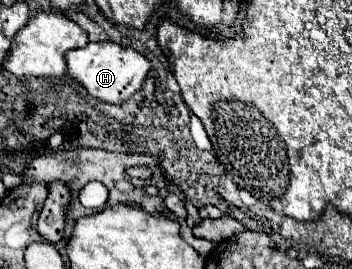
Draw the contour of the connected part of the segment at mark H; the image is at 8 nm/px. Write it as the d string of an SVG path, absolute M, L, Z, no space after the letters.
M112 41L88 43L82 49L68 51L66 65L68 65L68 75L76 83L80 83L88 91L90 97L102 103L110 103L110 105L120 105L126 99L130 99L134 93L138 93L150 71L150 63L146 57L142 57L132 47L120 47Z

